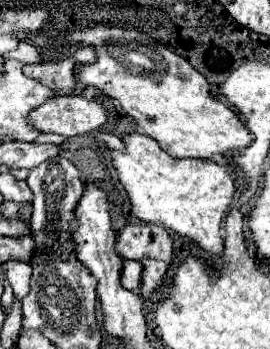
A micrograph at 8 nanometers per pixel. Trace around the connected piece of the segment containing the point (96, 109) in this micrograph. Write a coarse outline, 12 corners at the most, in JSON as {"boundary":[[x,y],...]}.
{"boundary":[[70,94],[30,118],[40,132],[76,136],[106,124],[98,98]]}

